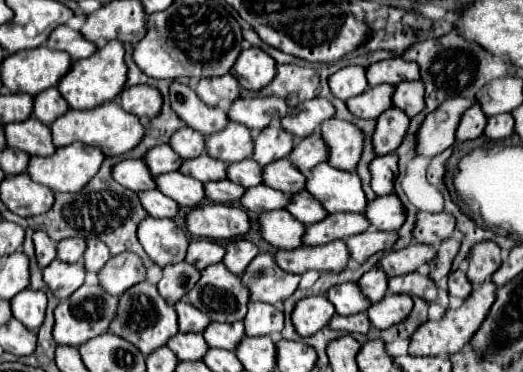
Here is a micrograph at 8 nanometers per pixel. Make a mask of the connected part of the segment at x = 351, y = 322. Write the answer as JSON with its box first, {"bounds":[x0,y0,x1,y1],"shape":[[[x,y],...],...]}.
{"bounds":[329,312,371,334],"shape":[[[359,312],[359,314],[353,314],[353,316],[339,316],[339,314],[335,314],[329,320],[329,328],[351,332],[351,334],[355,334],[355,332],[365,334],[371,328],[371,322],[367,320],[365,312]]]}

